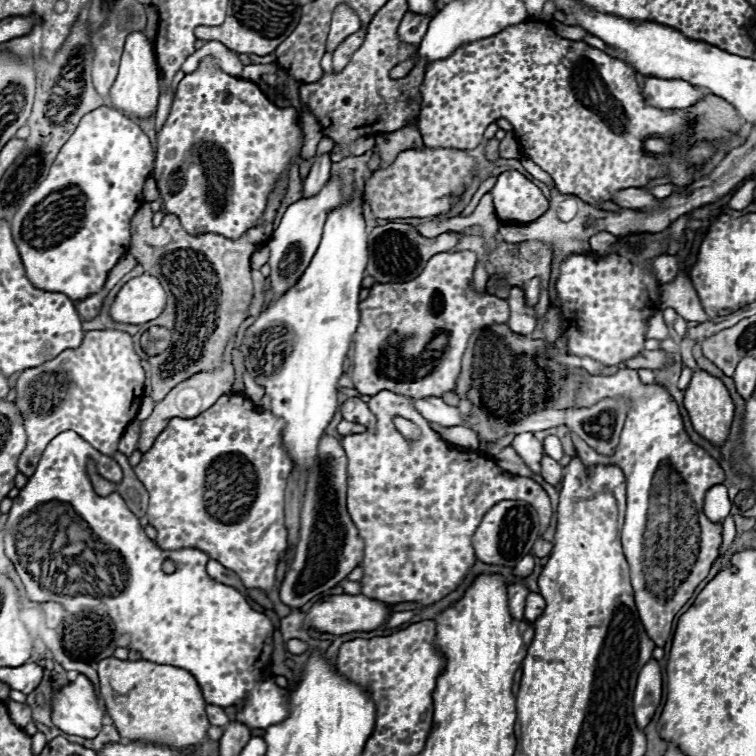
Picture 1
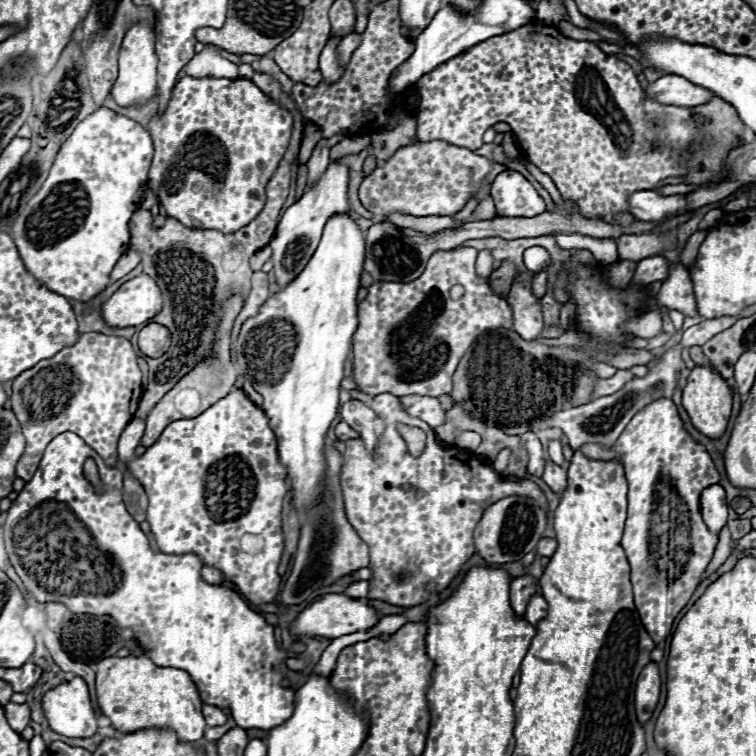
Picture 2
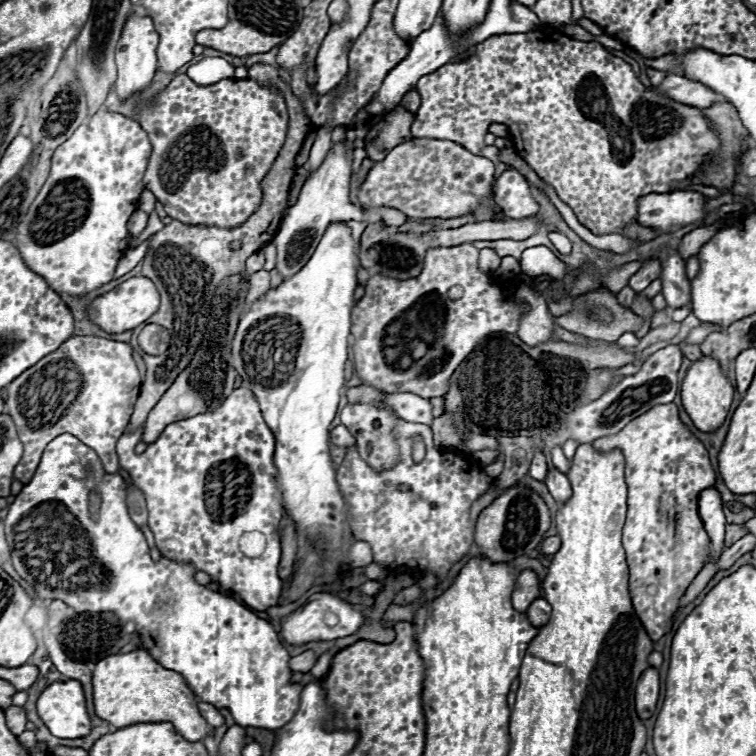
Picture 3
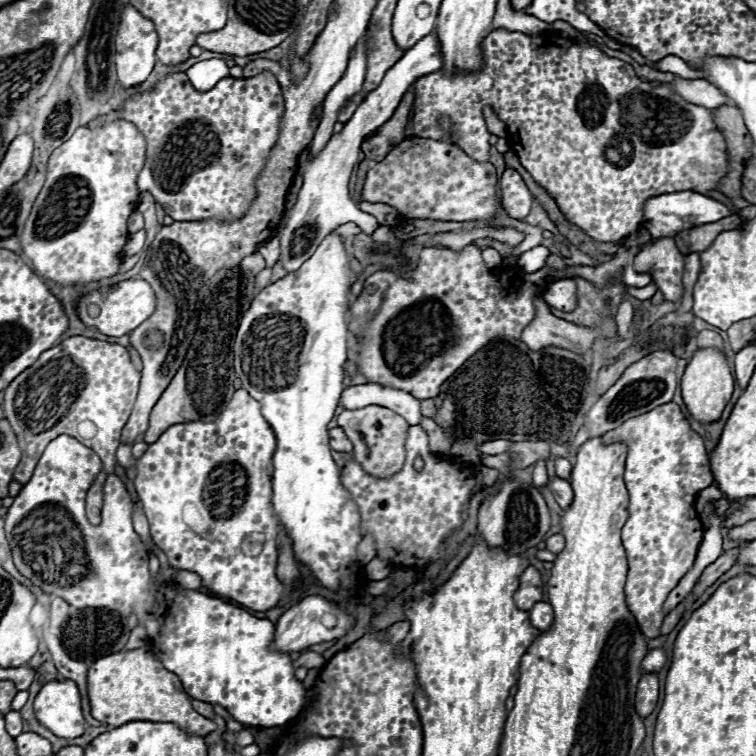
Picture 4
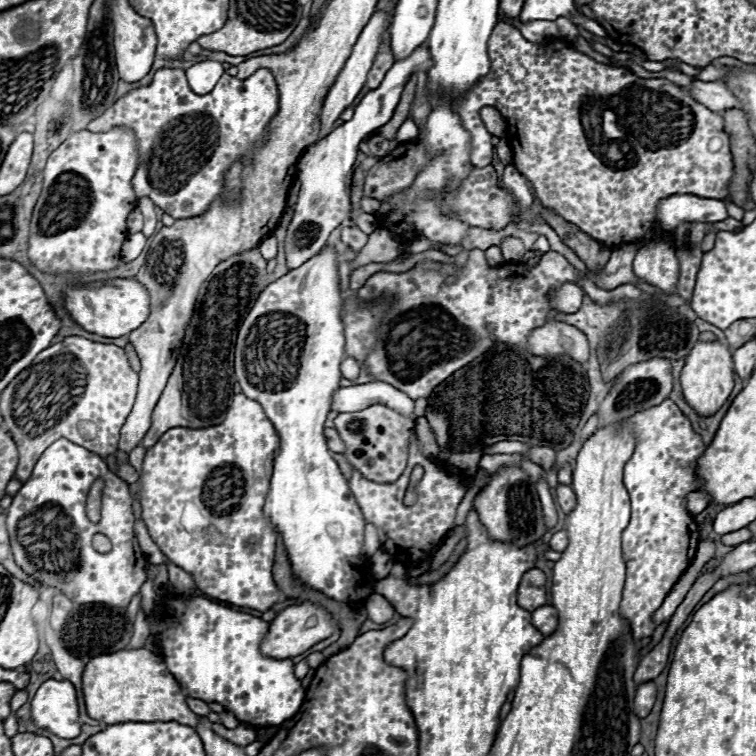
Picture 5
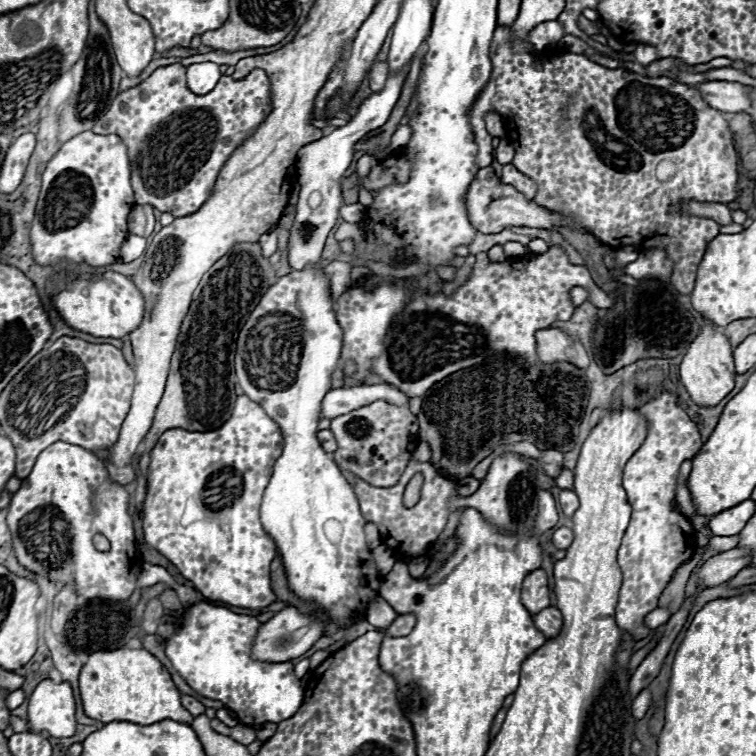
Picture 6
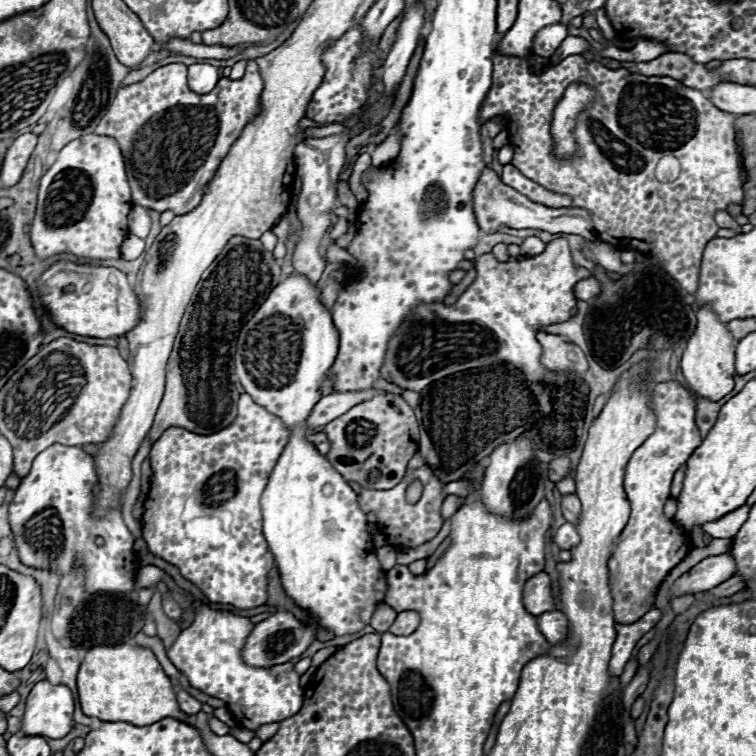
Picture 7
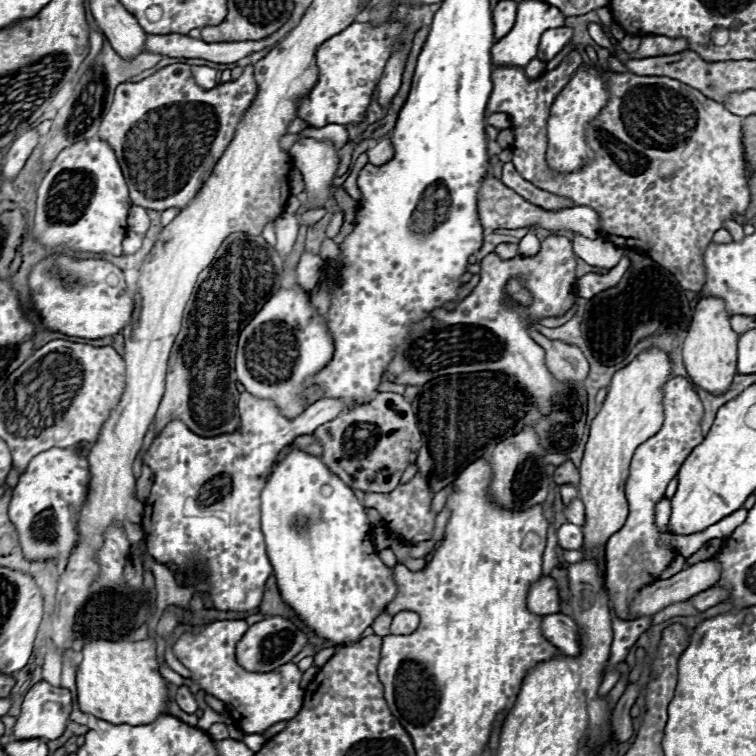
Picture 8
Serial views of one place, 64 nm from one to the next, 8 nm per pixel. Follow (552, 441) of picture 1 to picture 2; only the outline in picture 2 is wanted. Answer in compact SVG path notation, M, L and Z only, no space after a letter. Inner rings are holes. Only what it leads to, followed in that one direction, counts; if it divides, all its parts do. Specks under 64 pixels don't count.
M550 440L548 442L548 456L552 462L556 464L562 464L564 462L564 456L562 456L562 444L558 440Z

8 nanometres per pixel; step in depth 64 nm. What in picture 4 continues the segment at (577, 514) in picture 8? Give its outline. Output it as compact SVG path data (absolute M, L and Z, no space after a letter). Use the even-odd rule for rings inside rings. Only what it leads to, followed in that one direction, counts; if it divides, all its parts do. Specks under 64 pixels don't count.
M554 476L554 478L548 482L548 488L552 490L556 502L558 502L562 508L568 508L568 506L572 504L574 494L572 494L572 488L570 488L570 482L568 482L568 480Z

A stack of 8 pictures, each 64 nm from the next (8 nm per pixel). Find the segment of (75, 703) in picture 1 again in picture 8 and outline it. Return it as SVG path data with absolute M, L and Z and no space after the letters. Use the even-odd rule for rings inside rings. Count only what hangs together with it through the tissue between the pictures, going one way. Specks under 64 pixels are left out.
M38 682L24 696L22 714L18 716L18 722L14 726L12 738L14 740L18 740L18 738L22 738L22 740L26 740L26 738L56 740L56 738L60 738L64 734L66 724L70 720L70 712L72 712L72 696L70 696L70 690L50 686L48 682Z

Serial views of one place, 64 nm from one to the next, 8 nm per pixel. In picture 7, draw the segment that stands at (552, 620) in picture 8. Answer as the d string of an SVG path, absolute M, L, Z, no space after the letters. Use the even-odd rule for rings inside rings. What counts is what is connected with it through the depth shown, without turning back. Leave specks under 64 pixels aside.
M552 610L538 616L538 628L550 644L558 644L568 634L568 620L560 610Z

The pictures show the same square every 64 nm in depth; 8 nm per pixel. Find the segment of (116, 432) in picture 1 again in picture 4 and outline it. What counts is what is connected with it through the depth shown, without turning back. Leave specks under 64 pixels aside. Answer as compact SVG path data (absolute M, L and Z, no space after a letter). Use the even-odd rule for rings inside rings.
M70 336L46 350L34 366L24 370L4 390L4 416L12 424L22 448L22 460L14 470L14 480L26 484L48 442L60 434L74 436L92 448L102 458L104 472L112 474L116 468L120 432L132 412L138 382L140 372L132 366L126 346L86 336Z

